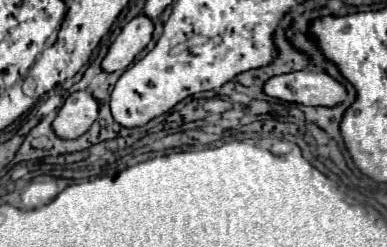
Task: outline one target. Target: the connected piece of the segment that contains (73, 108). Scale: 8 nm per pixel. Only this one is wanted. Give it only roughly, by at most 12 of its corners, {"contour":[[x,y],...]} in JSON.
{"contour":[[86,91],[66,97],[52,127],[76,139],[98,117]]}

